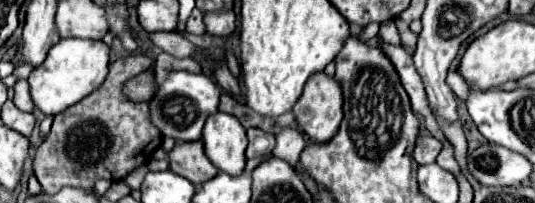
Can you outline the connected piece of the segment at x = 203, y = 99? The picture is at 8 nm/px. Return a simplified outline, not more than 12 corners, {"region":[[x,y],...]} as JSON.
{"region":[[176,70],[148,100],[164,138],[200,140],[220,86]]}

